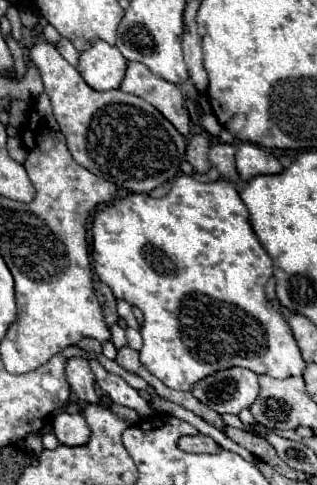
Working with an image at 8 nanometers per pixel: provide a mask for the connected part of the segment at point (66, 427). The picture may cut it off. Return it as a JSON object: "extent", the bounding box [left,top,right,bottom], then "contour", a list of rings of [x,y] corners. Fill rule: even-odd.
{"extent":[52,410,90,446],"contour":[[[62,410],[52,418],[52,428],[64,446],[82,446],[90,440],[90,428],[82,414],[68,414]]]}

